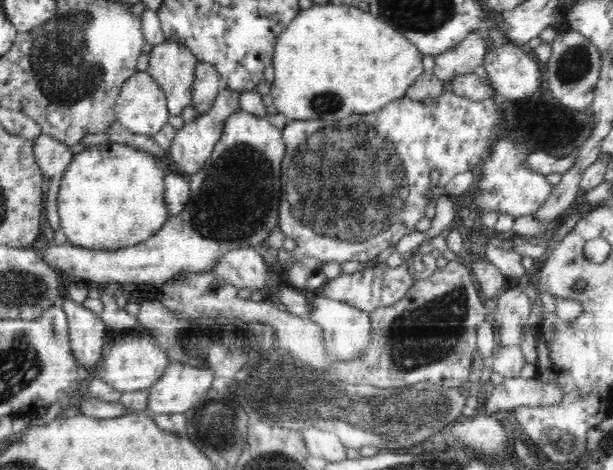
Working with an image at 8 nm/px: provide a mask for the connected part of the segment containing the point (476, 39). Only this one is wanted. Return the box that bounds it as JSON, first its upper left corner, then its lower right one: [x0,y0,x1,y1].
[433,30,486,90]

